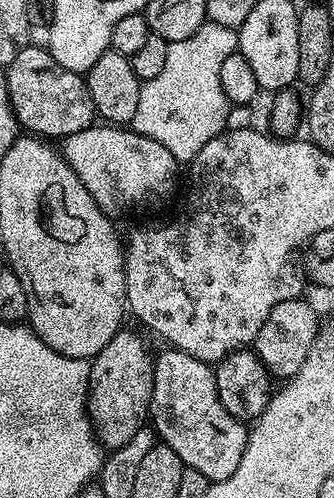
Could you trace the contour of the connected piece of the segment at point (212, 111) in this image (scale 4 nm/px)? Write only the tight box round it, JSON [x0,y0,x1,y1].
[131,21,237,164]

